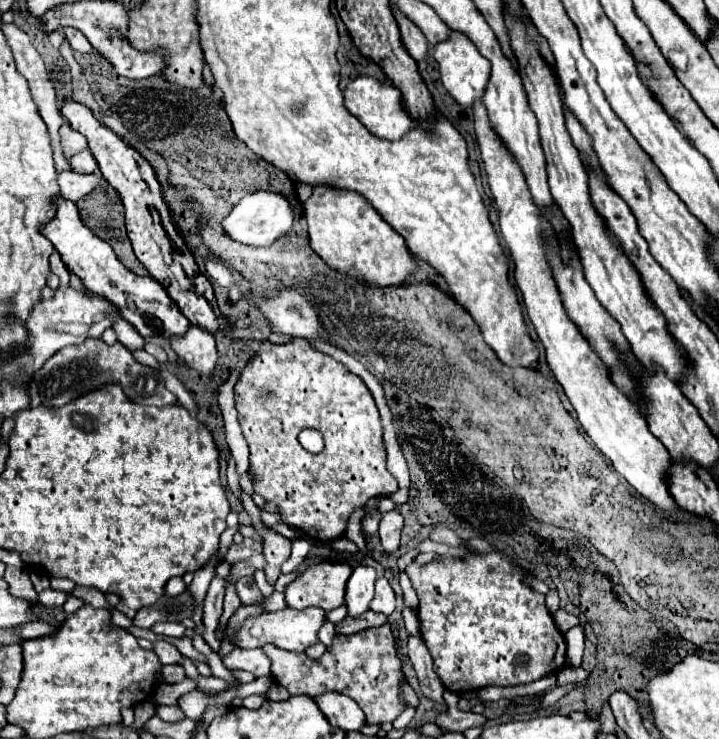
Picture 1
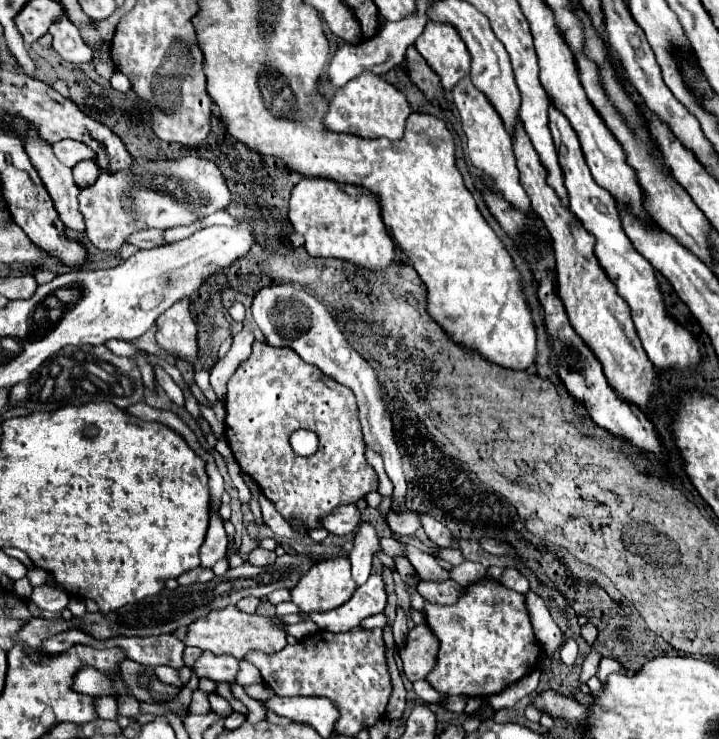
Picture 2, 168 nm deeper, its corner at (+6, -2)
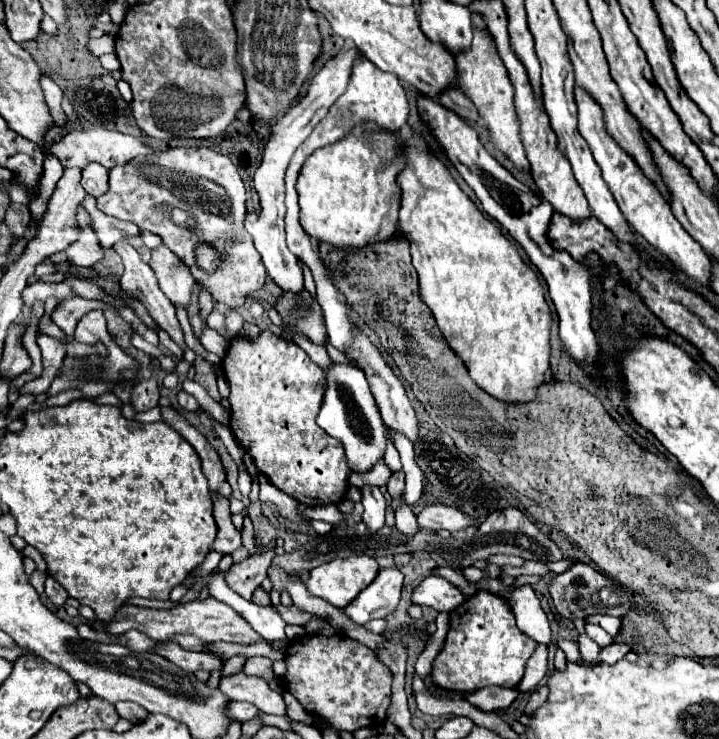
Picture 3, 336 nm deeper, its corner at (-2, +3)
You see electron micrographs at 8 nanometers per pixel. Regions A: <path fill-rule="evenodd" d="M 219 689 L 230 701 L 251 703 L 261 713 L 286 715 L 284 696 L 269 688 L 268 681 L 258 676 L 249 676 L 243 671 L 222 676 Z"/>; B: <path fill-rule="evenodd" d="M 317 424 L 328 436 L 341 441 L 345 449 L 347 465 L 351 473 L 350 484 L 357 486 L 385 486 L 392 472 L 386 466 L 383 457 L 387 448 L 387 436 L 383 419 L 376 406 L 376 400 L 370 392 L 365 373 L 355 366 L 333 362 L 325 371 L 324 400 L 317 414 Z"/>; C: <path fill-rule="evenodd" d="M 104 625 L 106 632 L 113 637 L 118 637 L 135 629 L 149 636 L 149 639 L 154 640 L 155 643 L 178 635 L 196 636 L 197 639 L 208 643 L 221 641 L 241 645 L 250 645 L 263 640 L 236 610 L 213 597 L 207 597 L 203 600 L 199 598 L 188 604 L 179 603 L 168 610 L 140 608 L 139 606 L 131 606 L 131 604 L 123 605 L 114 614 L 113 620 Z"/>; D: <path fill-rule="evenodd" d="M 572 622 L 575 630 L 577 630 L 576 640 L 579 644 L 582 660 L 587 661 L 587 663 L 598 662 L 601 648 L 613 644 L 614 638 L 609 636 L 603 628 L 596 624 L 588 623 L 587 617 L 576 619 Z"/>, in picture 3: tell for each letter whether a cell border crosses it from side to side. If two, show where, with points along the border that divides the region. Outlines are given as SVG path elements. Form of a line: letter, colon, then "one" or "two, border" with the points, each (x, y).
A: one
B: two, border (382, 459), (363, 473), (351, 473)
C: one
D: two, border (588, 623), (584, 627), (585, 632), (601, 647)

